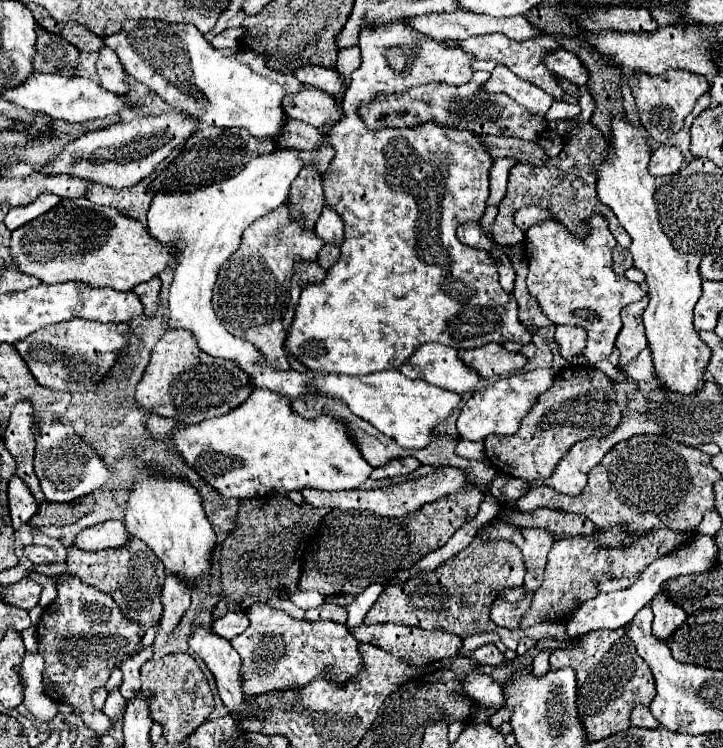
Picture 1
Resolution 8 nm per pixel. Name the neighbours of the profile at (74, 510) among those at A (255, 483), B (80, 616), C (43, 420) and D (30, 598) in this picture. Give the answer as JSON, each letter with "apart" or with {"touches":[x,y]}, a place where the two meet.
{"A":"apart","B":"apart","C":{"touches":[68,502]},"D":"apart"}

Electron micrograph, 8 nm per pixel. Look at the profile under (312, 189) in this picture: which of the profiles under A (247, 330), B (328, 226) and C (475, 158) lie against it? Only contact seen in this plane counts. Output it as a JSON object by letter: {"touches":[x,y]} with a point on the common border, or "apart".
{"A":{"touches":[295,220]},"B":{"touches":[319,216]},"C":{"touches":[322,189]}}

